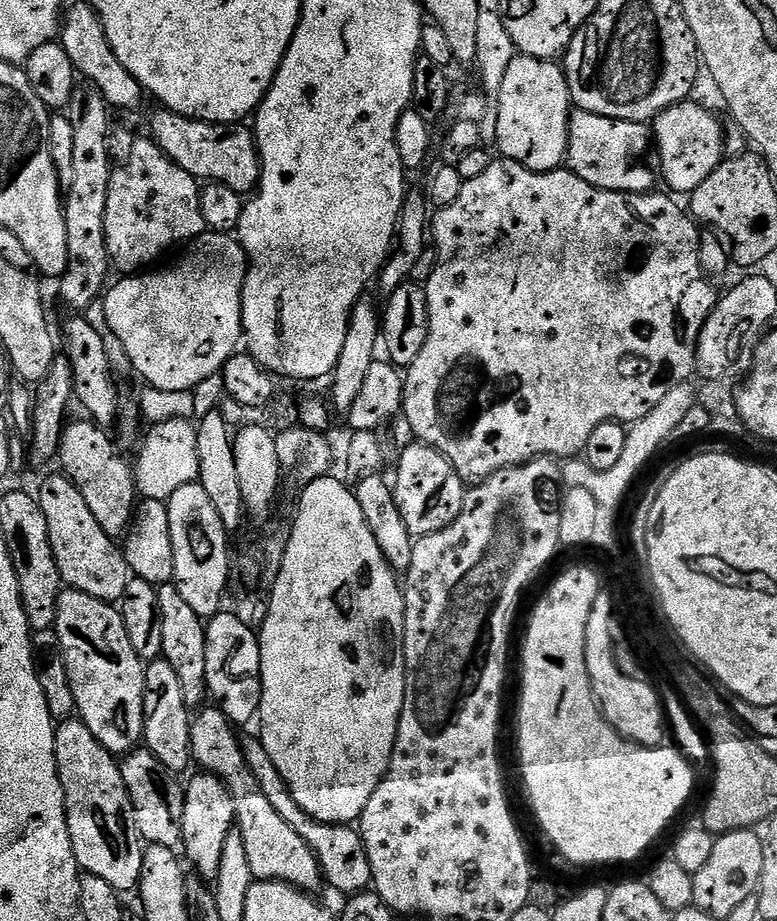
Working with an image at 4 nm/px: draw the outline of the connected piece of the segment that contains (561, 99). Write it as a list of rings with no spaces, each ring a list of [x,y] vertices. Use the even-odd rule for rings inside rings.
[[[517,54],[507,67],[501,94],[498,96],[498,130],[495,147],[506,160],[518,162],[531,172],[554,172],[565,163],[568,154],[568,119],[574,115],[572,95],[557,61],[539,60]]]

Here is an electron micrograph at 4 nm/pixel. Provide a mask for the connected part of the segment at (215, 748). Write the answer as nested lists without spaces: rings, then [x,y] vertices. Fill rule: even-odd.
[[[208,706],[201,709],[191,721],[190,751],[193,761],[203,767],[203,771],[219,777],[230,790],[234,802],[238,831],[246,847],[250,872],[255,881],[280,880],[293,888],[299,888],[309,894],[316,893],[323,885],[323,872],[307,842],[296,834],[278,814],[274,806],[267,801],[259,789],[254,774],[246,766],[245,756],[241,752],[239,737],[235,729],[219,708]],[[209,707],[209,708],[208,708]],[[208,708],[208,709],[207,709]]]

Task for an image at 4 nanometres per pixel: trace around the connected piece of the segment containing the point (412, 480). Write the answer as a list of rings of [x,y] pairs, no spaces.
[[[412,442],[396,464],[394,491],[406,530],[413,538],[419,538],[450,526],[454,518],[462,514],[466,481],[456,473],[454,466],[441,452],[425,444]]]

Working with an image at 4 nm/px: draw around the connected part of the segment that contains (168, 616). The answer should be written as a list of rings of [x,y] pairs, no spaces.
[[[172,582],[159,585],[158,606],[162,614],[162,659],[178,674],[186,708],[199,709],[209,699],[206,686],[206,620],[194,612]]]

